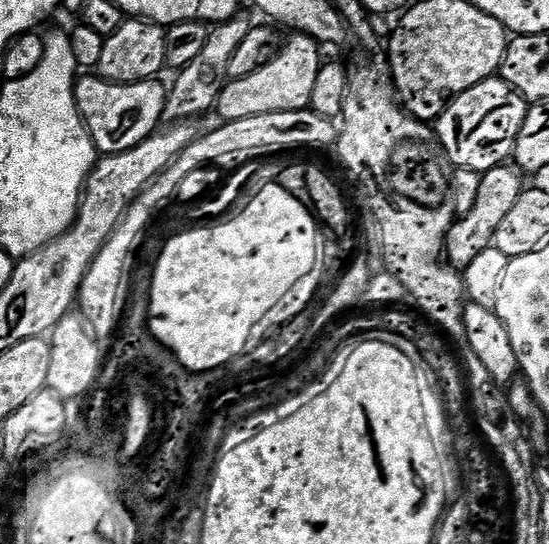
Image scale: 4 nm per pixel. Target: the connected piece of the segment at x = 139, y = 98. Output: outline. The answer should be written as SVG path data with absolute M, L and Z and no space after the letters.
M98 76L83 77L75 83L75 99L79 115L87 125L100 155L125 152L160 129L168 91L166 85L162 86L162 81L109 82Z

